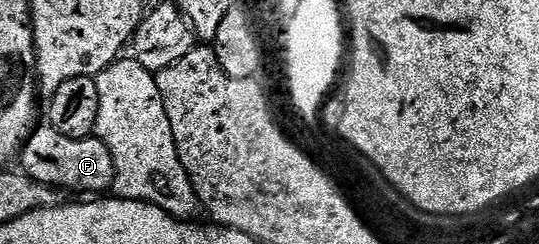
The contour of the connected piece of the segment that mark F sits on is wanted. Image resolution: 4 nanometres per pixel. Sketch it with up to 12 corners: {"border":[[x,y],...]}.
{"border":[[34,130],[20,164],[69,191],[113,188],[112,153],[97,137]]}

